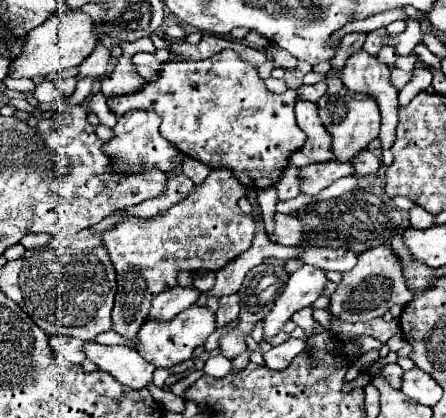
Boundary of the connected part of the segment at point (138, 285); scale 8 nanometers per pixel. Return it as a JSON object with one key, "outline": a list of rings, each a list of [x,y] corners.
{"outline":[[[212,169],[210,177],[202,185],[196,185],[196,189],[182,203],[170,207],[166,213],[156,215],[156,219],[130,219],[128,215],[124,215],[124,211],[116,211],[116,215],[120,215],[120,223],[116,223],[116,227],[104,231],[102,235],[102,243],[112,259],[118,279],[116,303],[112,309],[114,331],[126,337],[134,337],[148,315],[152,299],[160,295],[160,291],[168,291],[168,287],[176,287],[178,275],[182,271],[188,273],[218,271],[252,245],[254,219],[238,209],[238,199],[244,197],[244,191],[246,189],[238,183],[238,179],[232,179],[232,173],[228,173],[228,169]]]}

